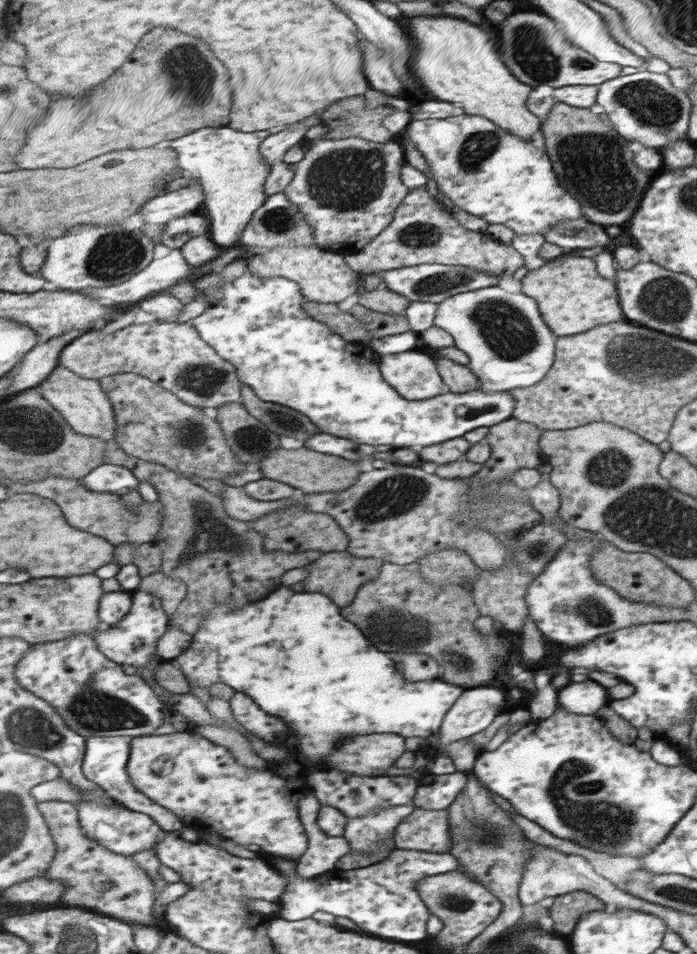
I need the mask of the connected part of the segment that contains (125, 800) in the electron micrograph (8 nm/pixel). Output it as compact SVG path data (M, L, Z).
M94 737L88 739L88 748L86 750L86 758L84 761L84 774L87 779L99 784L106 792L109 792L113 799L118 803L122 803L127 809L135 812L151 816L154 818L163 830L173 832L173 830L181 830L187 824L177 814L171 810L155 803L152 798L139 791L133 785L132 779L128 775L129 762L131 755L131 742L133 737Z

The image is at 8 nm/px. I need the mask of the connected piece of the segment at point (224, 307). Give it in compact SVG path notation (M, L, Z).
M250 273L219 286L218 290L219 292L210 297L209 308L189 324L200 332L205 342L213 346L221 357L236 366L241 382L251 386L260 400L287 406L309 415L317 426L321 426L319 429L323 433L351 438L361 444L387 444L395 448L409 448L451 440L463 436L473 428L493 426L512 416L515 402L507 391L487 394L481 390L472 390L467 394L441 394L429 400L409 402L397 394L396 390L384 381L384 377L379 376L377 366L369 366L369 360L357 353L360 343L334 334L329 326L311 318L307 310L303 310L306 300L297 281L282 277L257 277Z

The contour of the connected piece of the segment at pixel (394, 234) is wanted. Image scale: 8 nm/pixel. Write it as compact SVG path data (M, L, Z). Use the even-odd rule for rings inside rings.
M427 184L409 191L409 198L400 203L401 206L397 205L396 208L397 214L393 213L393 222L389 222L389 228L385 227L385 234L373 237L365 245L365 250L357 250L345 256L349 267L362 276L405 266L441 263L471 268L491 277L511 278L515 270L524 266L524 259L511 245L499 244L487 233L469 232L467 228L459 226L449 210L429 194Z

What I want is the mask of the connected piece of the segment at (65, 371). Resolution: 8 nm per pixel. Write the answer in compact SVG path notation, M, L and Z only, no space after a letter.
M59 364L53 370L51 376L39 387L44 398L53 407L61 411L67 422L79 434L101 438L104 441L115 441L115 436L118 435L117 426L119 420L117 419L117 414L115 414L112 400L106 393L104 387L101 386L99 380L83 378L83 376L75 374L73 370L69 370L69 368L65 368L65 366Z

